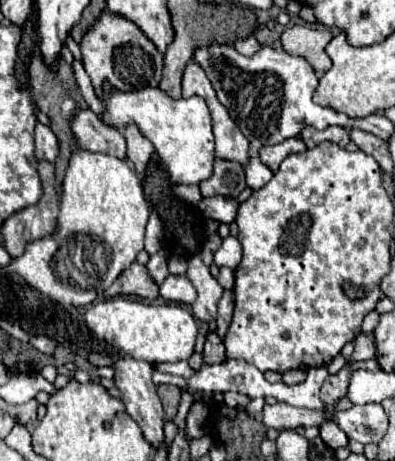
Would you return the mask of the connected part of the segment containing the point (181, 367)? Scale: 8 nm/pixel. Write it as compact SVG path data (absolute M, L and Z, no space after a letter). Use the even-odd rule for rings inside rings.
M179 361L176 364L158 364L158 366L154 366L158 372L162 370L162 372L168 372L168 374L182 374L182 376L190 376L190 374L195 374L196 371L190 370L190 366L188 361Z

